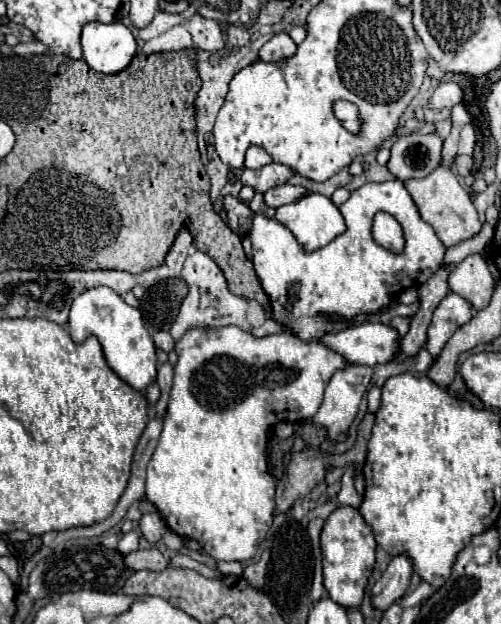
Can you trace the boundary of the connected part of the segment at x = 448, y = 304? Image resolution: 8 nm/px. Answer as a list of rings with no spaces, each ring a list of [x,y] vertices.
[[[448,293],[434,311],[432,323],[428,327],[426,349],[434,357],[438,357],[440,351],[444,349],[446,341],[454,335],[454,331],[458,327],[462,327],[464,323],[468,323],[472,319],[472,315],[474,315],[472,305],[468,305],[468,301],[464,301],[456,293]]]

